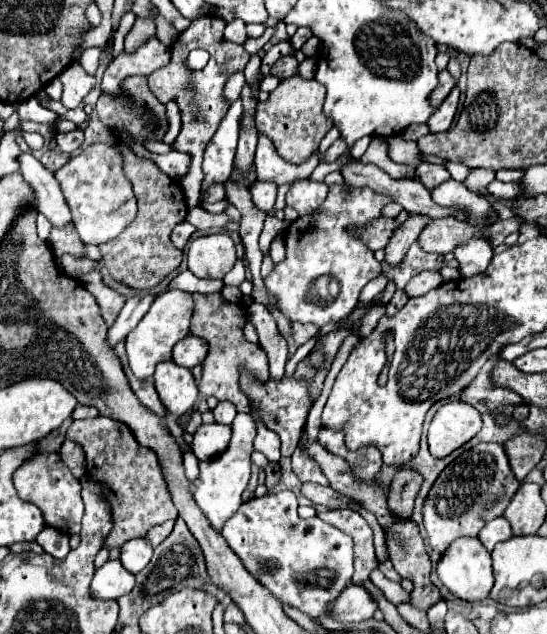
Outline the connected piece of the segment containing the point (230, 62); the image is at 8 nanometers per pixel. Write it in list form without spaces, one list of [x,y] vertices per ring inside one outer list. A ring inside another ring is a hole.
[[[204,16],[202,20],[194,20],[188,30],[184,30],[176,42],[170,46],[170,62],[168,66],[152,72],[148,76],[148,86],[154,92],[154,96],[162,102],[176,102],[180,108],[180,120],[182,120],[182,128],[178,138],[172,142],[172,150],[178,152],[186,152],[190,156],[190,166],[186,176],[182,178],[180,186],[184,192],[184,200],[188,208],[196,208],[200,202],[200,186],[204,180],[204,172],[202,172],[202,156],[204,156],[204,148],[210,142],[210,138],[214,136],[214,132],[218,130],[222,118],[226,116],[230,102],[224,98],[224,86],[228,76],[232,76],[234,72],[242,72],[244,66],[250,60],[250,54],[234,44],[224,40],[224,26],[222,20],[218,20],[216,16]],[[194,48],[204,48],[210,54],[208,64],[202,70],[188,70],[186,68],[186,56],[194,50]]]

